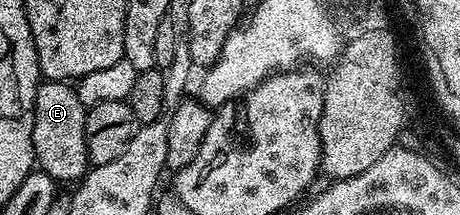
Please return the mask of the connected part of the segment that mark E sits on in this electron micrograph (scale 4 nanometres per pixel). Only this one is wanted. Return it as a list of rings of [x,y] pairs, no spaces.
[[[45,81],[38,86],[33,106],[32,151],[36,166],[58,183],[78,182],[90,167],[85,136],[83,101],[79,101],[76,86],[65,81]]]

